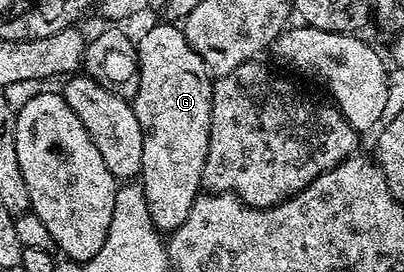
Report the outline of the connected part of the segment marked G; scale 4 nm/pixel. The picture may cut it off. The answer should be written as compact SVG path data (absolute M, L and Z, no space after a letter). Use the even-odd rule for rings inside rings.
M174 23L161 24L152 26L142 38L137 38L138 65L142 74L132 104L144 139L140 184L152 223L169 235L188 219L188 211L192 211L192 203L202 189L214 81L204 59L192 51L181 28Z

